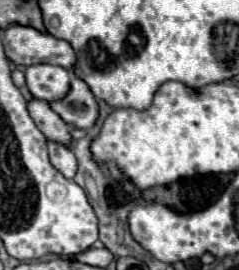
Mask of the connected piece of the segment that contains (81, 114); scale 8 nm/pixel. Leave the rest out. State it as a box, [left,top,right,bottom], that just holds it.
[52,76,98,128]

